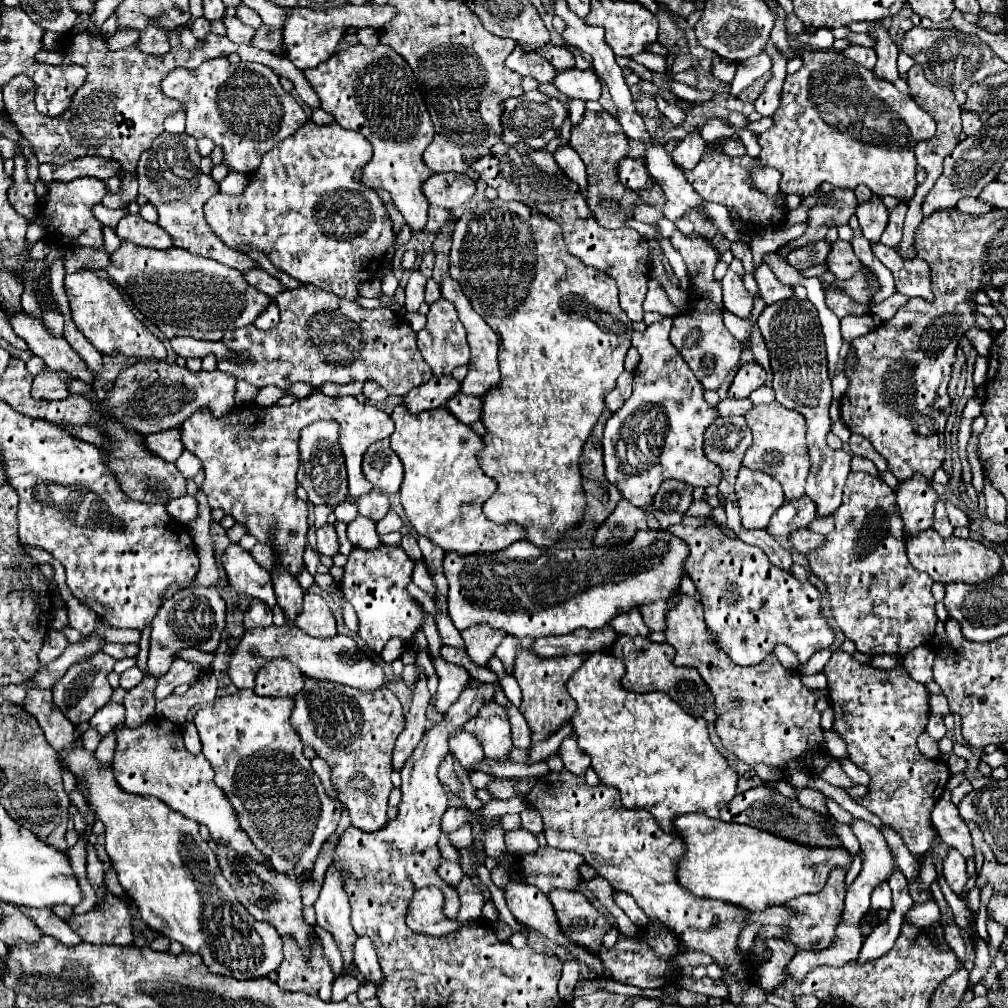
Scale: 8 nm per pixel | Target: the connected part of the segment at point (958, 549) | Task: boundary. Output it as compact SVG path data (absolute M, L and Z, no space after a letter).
M936 530L922 532L920 536L912 536L912 540L906 540L908 548L908 560L916 570L928 572L934 582L950 584L950 582L964 582L964 584L978 584L984 580L990 580L1002 570L1002 558L984 544L968 538L940 538Z

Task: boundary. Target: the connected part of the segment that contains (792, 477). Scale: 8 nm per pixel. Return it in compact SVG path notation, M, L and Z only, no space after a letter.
M770 402L762 406L754 406L752 412L746 414L748 426L752 428L754 442L744 456L744 466L750 470L760 470L776 478L784 492L786 500L796 500L804 496L804 480L808 476L810 460L806 448L806 420L800 412L784 408L780 402Z

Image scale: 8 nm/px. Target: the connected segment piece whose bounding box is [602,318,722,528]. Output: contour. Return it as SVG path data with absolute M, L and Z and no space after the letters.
M664 318L650 324L644 332L634 332L632 346L642 356L634 370L634 392L624 406L608 418L602 438L608 482L616 484L630 504L656 516L660 528L679 524L686 516L662 512L652 506L652 496L664 480L674 478L690 486L718 486L722 480L720 466L704 454L704 432L718 418L718 410L704 400L704 386L672 346L668 338L670 328L672 318Z

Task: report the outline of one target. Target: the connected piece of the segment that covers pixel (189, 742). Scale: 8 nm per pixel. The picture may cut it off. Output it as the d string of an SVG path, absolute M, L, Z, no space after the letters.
M184 722L182 724L182 734L184 734L184 742L186 742L186 748L194 754L202 752L202 742L200 742L200 736L198 736L198 730L194 726L194 722Z

